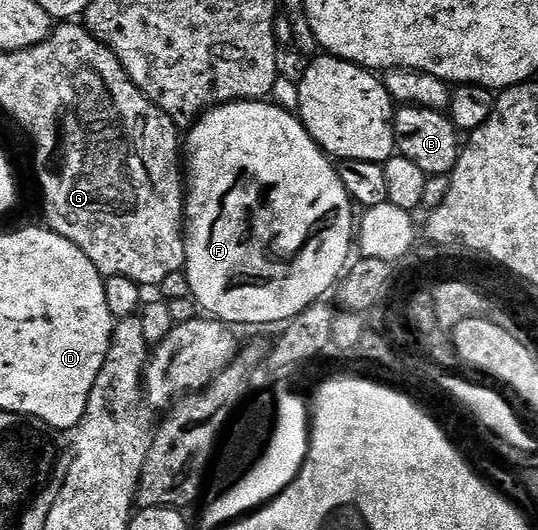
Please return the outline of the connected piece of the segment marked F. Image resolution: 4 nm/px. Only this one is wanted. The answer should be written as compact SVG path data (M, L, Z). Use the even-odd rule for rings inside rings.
M265 100L260 101L232 101L229 105L220 105L213 109L206 110L193 125L189 126L187 135L184 137L184 196L186 198L186 211L184 214L184 240L186 243L186 264L184 266L184 272L188 283L190 284L190 292L193 300L198 300L198 305L203 309L203 314L209 315L213 320L221 321L230 327L239 327L238 325L274 325L277 321L281 323L289 322L291 319L298 316L298 314L304 312L309 305L314 304L315 301L321 301L327 295L326 292L333 290L335 286L339 284L340 278L343 276L344 270L347 268L350 257L350 245L355 244L356 241L356 212L355 206L350 200L348 191L344 187L344 183L340 179L337 168L332 164L331 158L327 154L323 153L318 145L310 138L310 133L302 125L301 120L293 112L287 111L277 104L267 103Z

